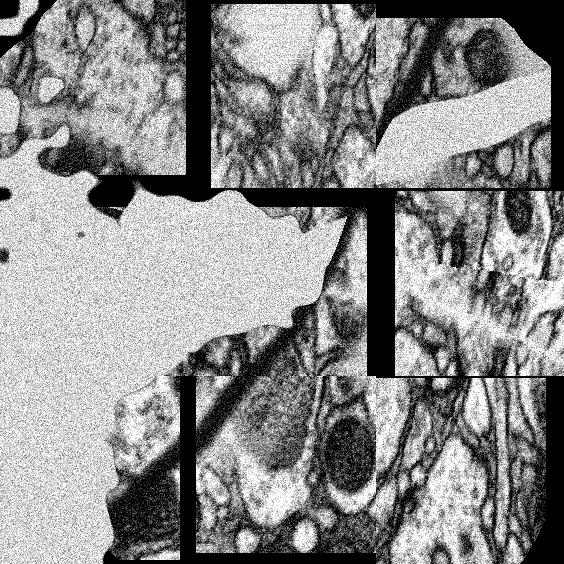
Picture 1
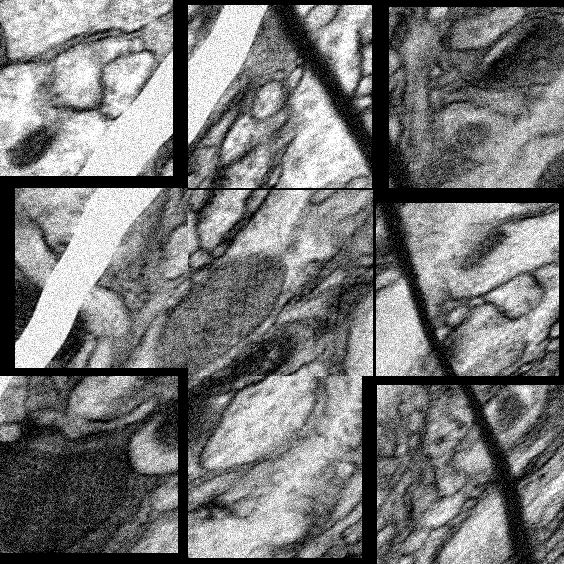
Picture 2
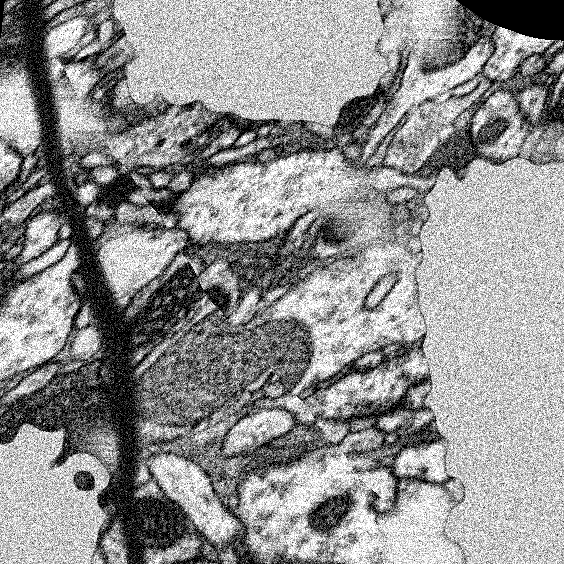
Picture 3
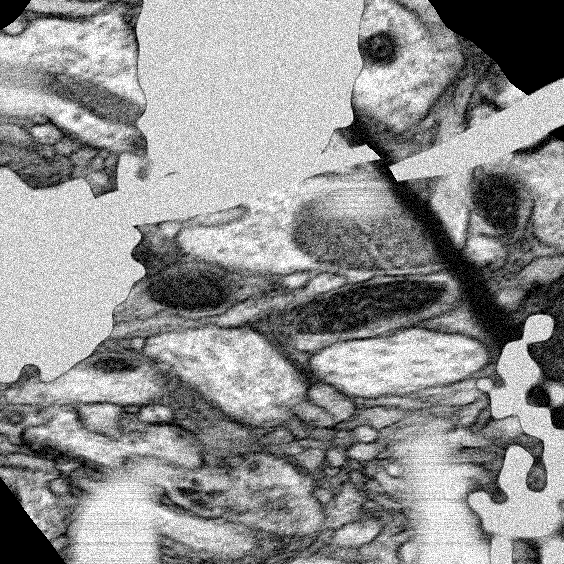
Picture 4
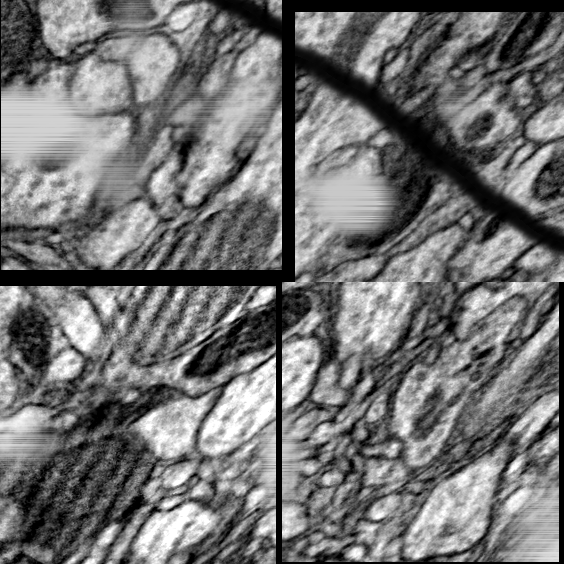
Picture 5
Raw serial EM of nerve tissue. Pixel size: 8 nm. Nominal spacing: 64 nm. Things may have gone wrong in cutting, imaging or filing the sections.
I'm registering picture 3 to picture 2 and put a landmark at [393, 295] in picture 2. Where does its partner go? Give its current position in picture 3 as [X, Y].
[295, 205]

